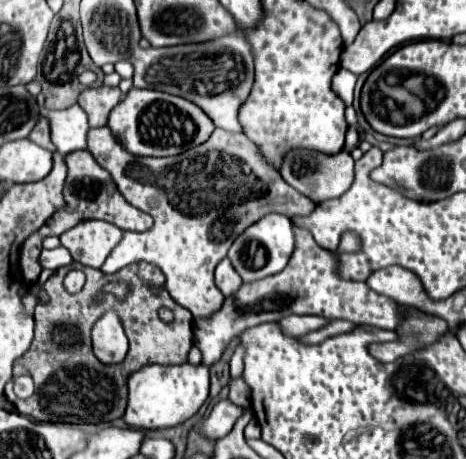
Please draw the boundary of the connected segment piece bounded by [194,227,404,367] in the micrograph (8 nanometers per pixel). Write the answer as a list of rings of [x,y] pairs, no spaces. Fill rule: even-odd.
[[[294,227],[294,233],[296,249],[284,271],[260,281],[242,283],[234,295],[224,299],[218,313],[194,321],[194,341],[204,355],[202,365],[210,367],[218,361],[226,345],[244,329],[268,321],[280,321],[288,315],[324,315],[328,319],[346,319],[356,325],[370,325],[378,329],[396,329],[404,321],[404,313],[396,301],[374,293],[366,283],[338,277],[338,253],[318,247],[308,231],[304,233]]]

